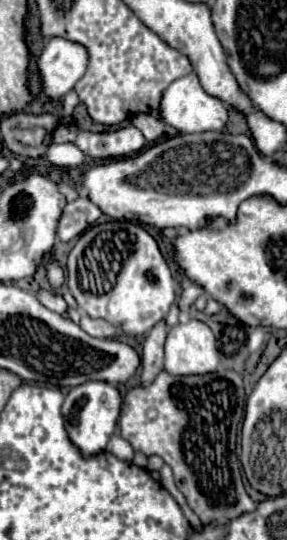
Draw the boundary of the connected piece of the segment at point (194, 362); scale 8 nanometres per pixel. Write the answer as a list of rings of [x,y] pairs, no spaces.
[[[197,319],[175,325],[165,339],[165,371],[177,377],[213,373],[219,365],[213,331]]]

